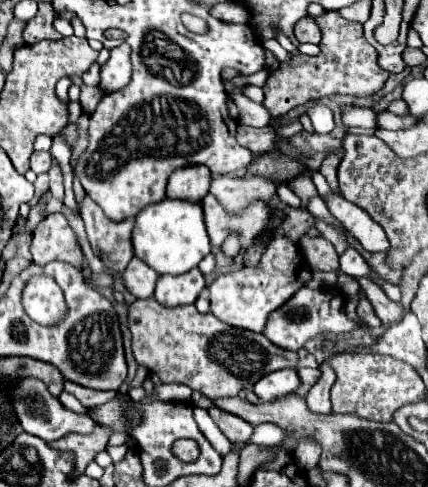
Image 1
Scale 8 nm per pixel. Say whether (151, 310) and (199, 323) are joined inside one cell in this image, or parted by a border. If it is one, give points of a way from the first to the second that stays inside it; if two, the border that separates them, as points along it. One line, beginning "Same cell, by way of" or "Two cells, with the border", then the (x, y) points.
Same cell, by way of (174, 320)

